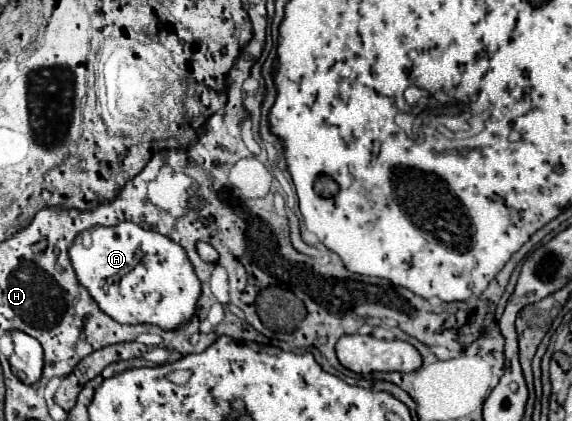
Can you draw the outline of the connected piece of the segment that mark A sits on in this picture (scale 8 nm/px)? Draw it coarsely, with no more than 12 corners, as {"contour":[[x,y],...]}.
{"contour":[[123,220],[77,234],[77,280],[119,324],[173,330],[201,282],[171,238]]}

